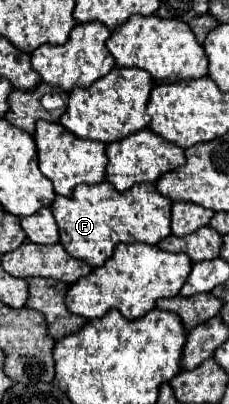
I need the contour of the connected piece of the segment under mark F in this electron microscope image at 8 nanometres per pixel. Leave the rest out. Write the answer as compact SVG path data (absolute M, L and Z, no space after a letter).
M107 181L99 185L79 185L73 189L71 197L57 197L51 211L61 231L59 243L71 257L81 259L91 267L103 265L113 255L117 243L139 241L157 245L171 235L171 199L161 195L153 183L135 185L125 193L115 191Z

